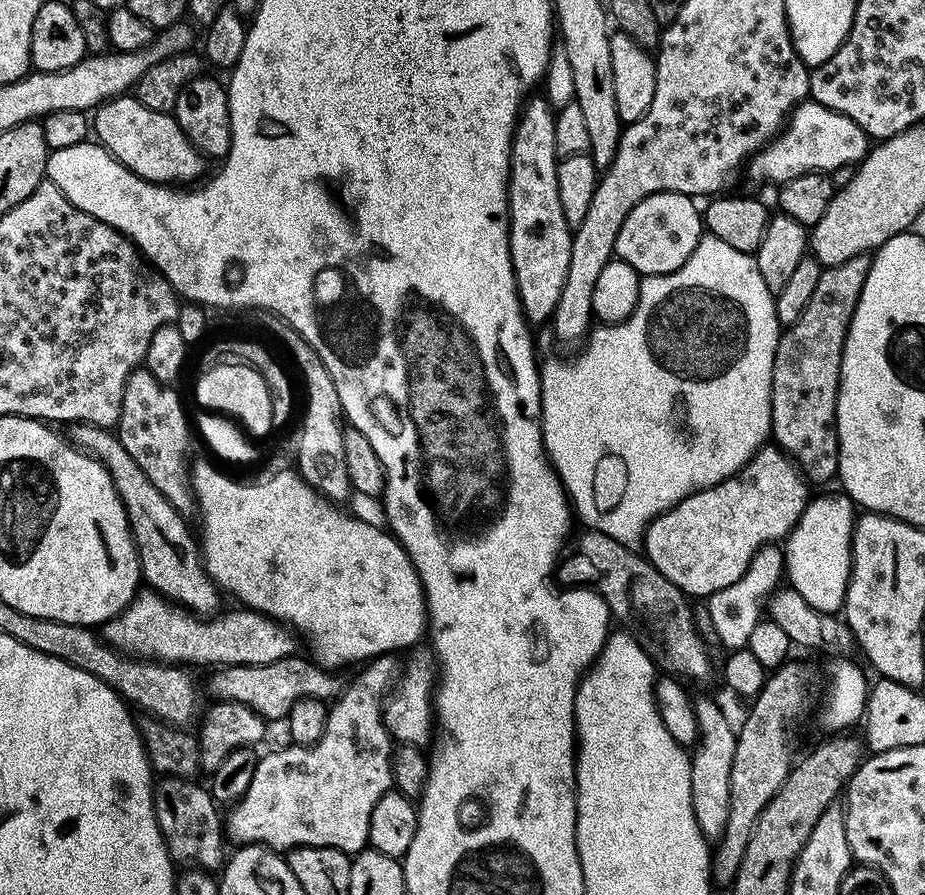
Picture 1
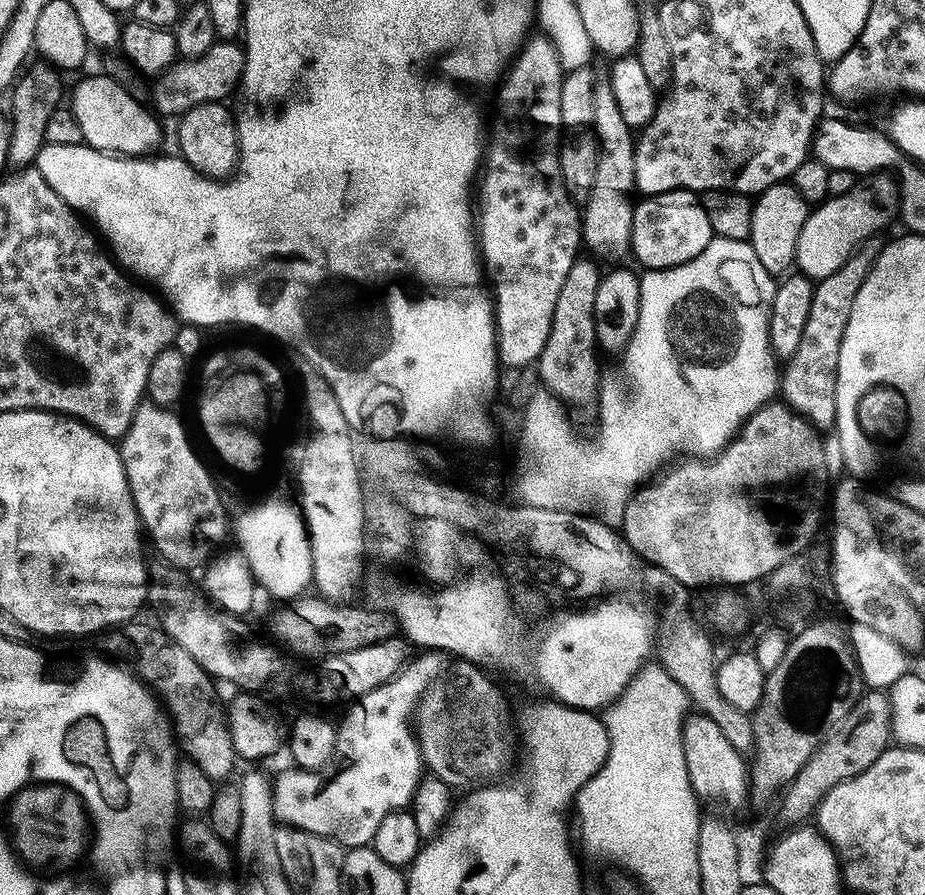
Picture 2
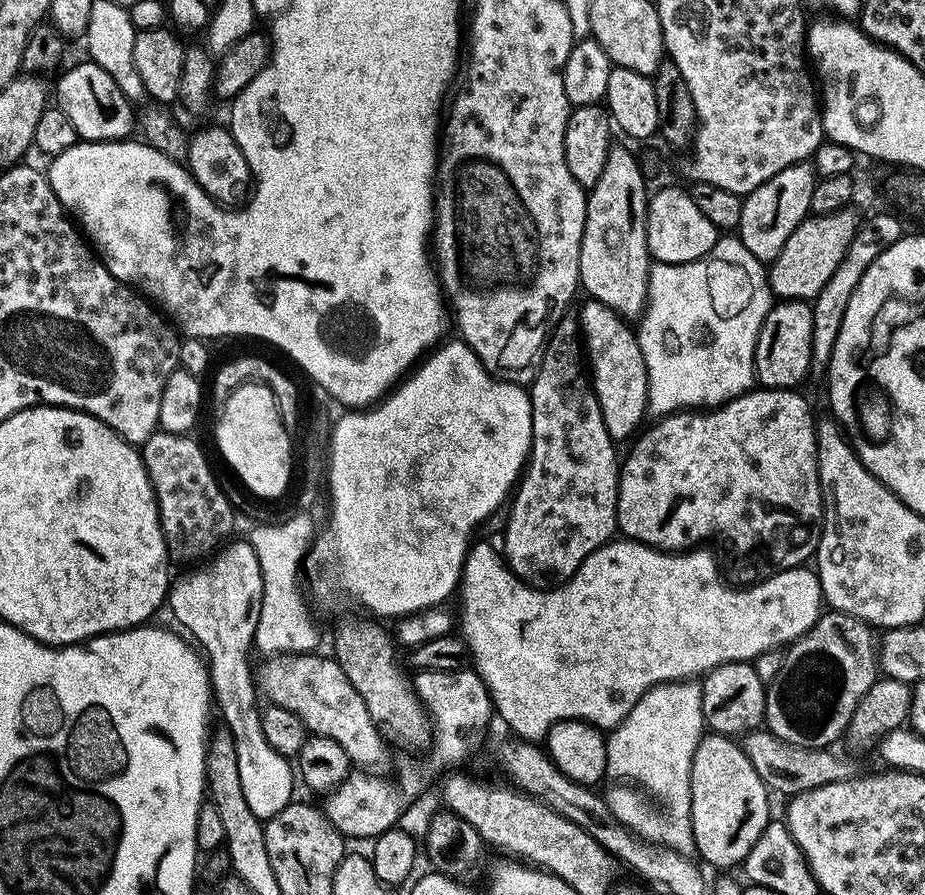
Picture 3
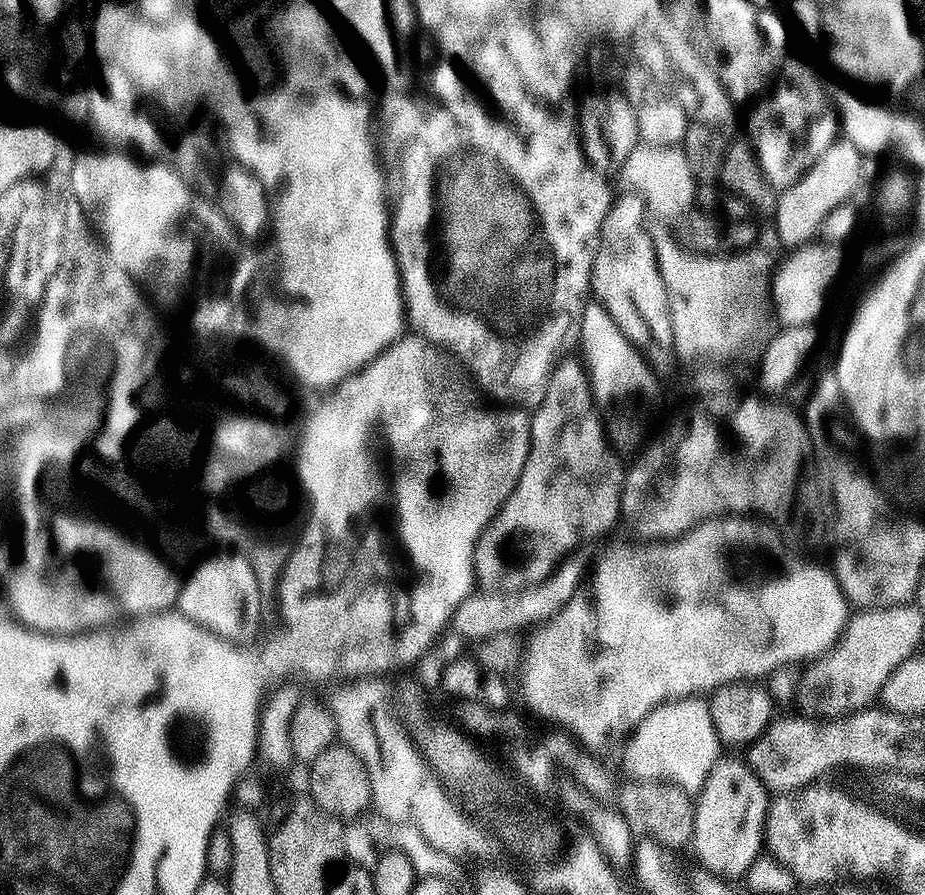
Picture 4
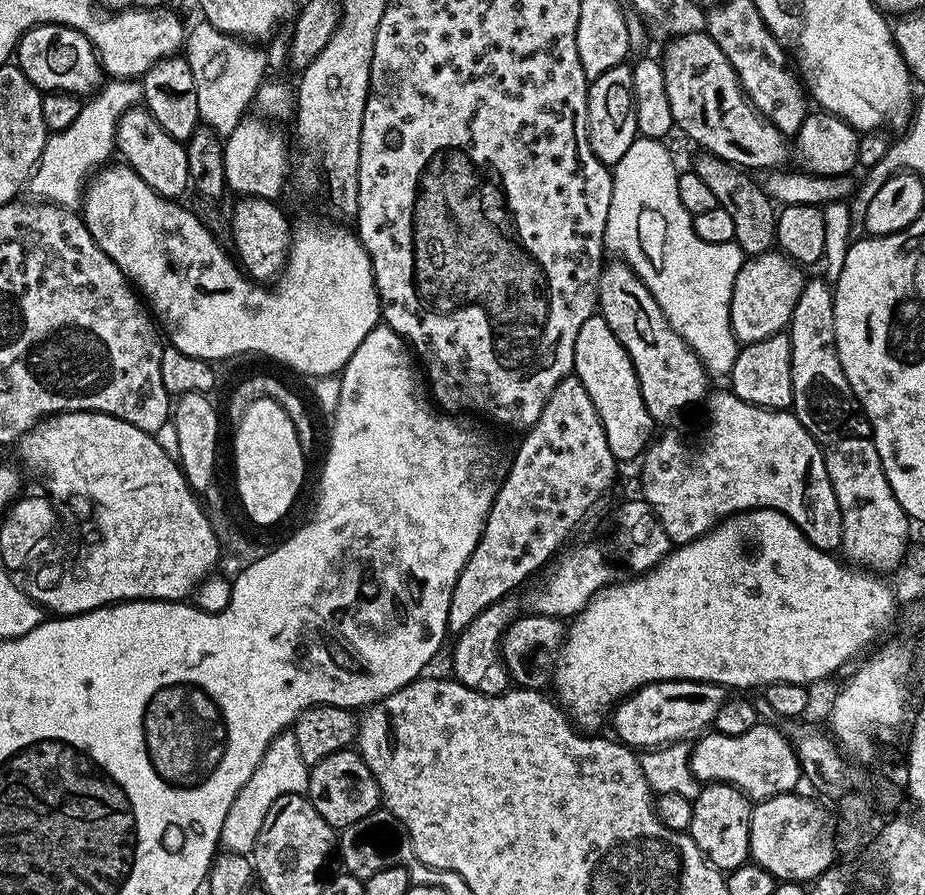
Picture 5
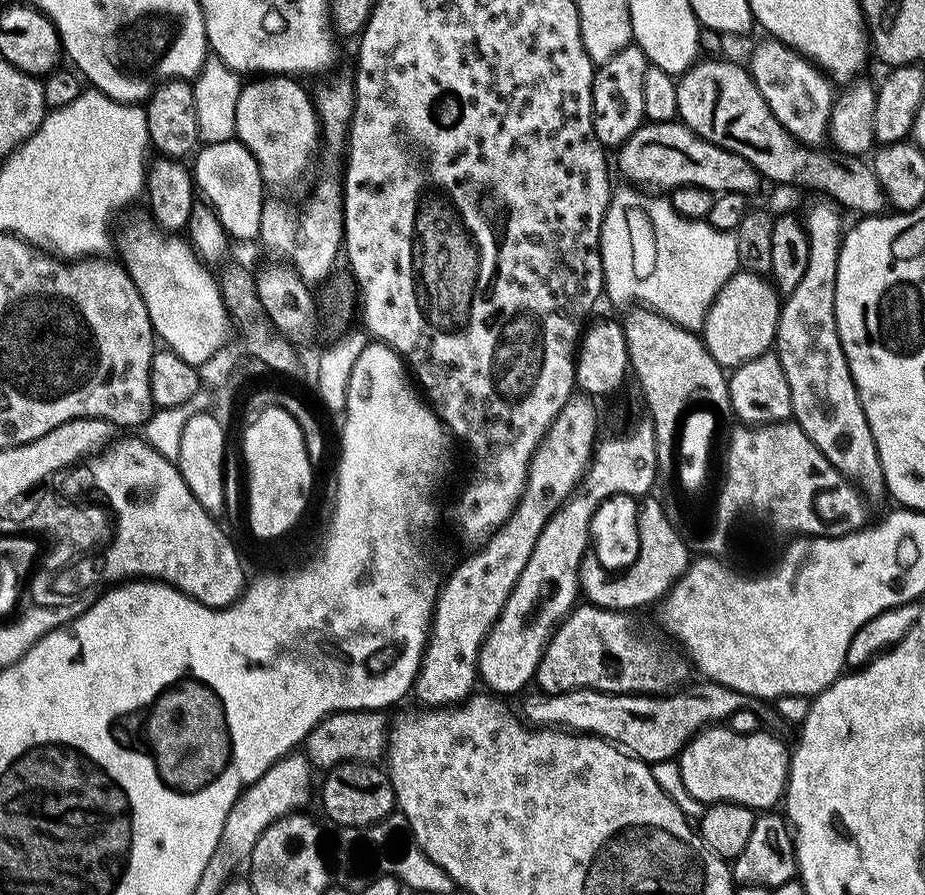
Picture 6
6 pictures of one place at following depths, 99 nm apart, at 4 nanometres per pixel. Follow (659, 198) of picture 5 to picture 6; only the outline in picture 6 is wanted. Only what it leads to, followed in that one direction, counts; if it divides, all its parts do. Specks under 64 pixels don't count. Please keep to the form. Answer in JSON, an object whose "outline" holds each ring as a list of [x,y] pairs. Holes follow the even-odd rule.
{"outline":[[[624,186],[624,189],[613,191],[612,201],[608,204],[608,209],[602,222],[602,234],[600,235],[600,253],[602,254],[602,270],[604,271],[604,292],[616,304],[628,304],[624,306],[640,305],[651,311],[657,312],[660,316],[681,324],[683,328],[689,330],[700,330],[704,327],[704,319],[722,286],[740,268],[738,262],[738,242],[736,233],[723,232],[708,224],[707,219],[691,220],[674,210],[669,197],[664,194],[653,194],[648,190],[641,190],[636,186]]]}

